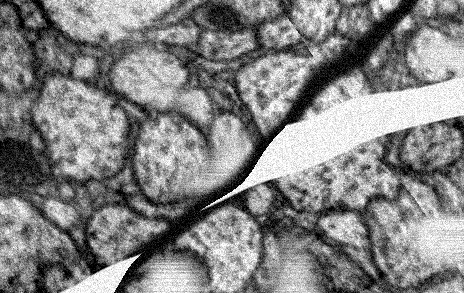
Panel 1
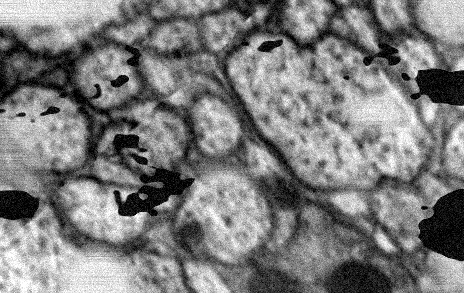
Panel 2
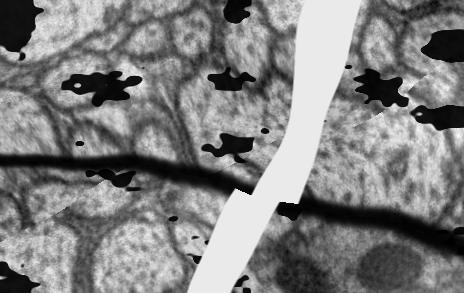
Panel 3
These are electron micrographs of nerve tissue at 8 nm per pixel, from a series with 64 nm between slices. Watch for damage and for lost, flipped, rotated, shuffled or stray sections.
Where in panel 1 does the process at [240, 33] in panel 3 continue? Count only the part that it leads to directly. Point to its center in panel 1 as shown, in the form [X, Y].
[316, 11]

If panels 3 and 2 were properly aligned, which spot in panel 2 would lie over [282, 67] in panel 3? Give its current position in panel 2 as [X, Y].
[336, 29]

